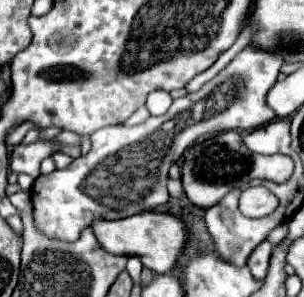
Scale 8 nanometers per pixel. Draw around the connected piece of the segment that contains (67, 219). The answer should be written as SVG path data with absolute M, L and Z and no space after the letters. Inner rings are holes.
M246 46L236 58L206 82L198 92L186 94L172 102L164 116L148 118L136 126L110 126L90 136L92 148L86 156L76 158L66 170L54 170L34 180L34 222L46 236L76 240L82 228L92 220L120 220L162 206L170 200L166 182L170 166L192 146L198 136L226 130L256 130L276 118L266 106L266 94L276 84L284 60ZM240 78L244 90L240 94Z

